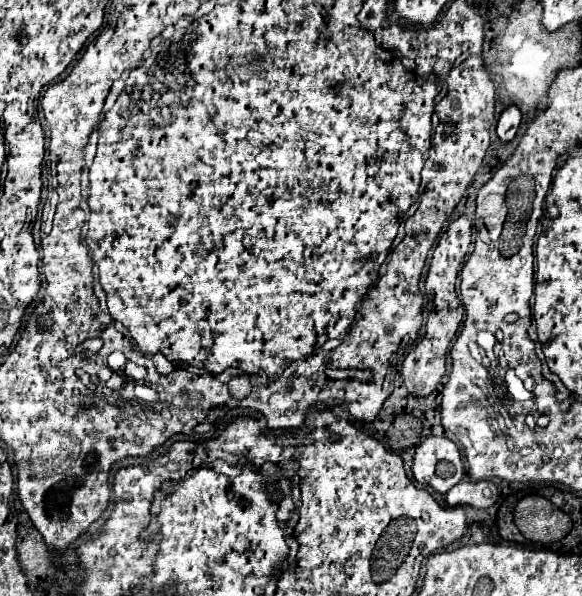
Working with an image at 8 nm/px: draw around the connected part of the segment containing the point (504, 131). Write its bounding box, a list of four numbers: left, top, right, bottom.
[496,105,522,141]

